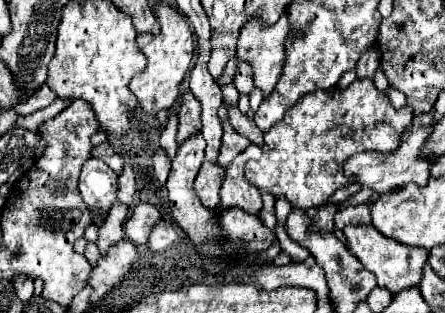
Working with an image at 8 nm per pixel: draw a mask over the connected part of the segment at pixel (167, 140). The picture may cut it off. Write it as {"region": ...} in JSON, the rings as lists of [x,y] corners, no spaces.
{"region":[[[170,112],[168,124],[166,124],[166,128],[162,130],[162,136],[160,136],[160,146],[166,150],[166,154],[168,154],[170,160],[174,156],[174,152],[178,150],[176,134],[178,134],[178,116],[176,116],[176,112]]]}

